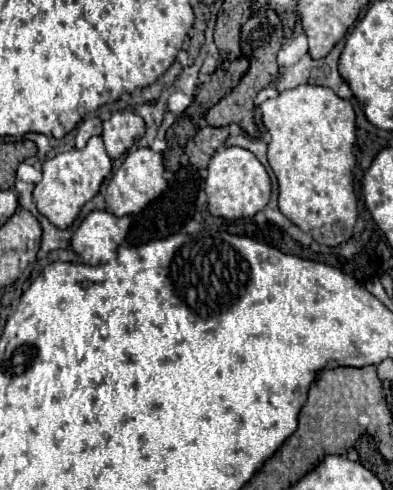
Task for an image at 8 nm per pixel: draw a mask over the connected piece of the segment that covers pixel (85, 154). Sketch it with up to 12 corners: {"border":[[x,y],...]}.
{"border":[[102,136],[42,164],[38,212],[68,228],[112,172]]}

